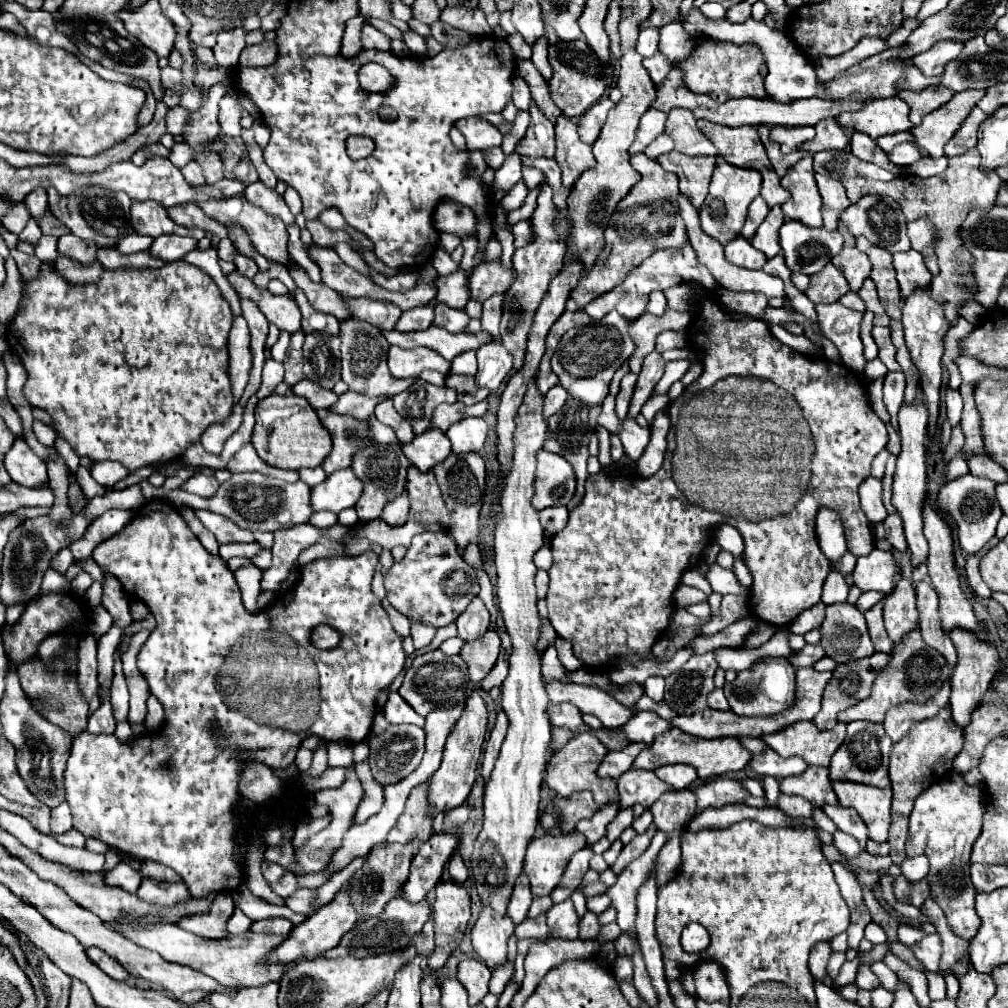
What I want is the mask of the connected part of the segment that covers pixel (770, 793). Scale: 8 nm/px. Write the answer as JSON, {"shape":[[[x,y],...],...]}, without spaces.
{"shape":[[[764,776],[762,778],[762,786],[764,786],[764,792],[766,792],[766,800],[770,802],[770,806],[776,806],[776,800],[780,796],[780,782],[772,776]]]}

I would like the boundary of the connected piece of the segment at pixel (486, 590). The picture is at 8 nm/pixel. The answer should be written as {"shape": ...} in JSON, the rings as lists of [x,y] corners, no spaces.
{"shape":[[[478,572],[478,580],[480,580],[480,598],[484,600],[486,608],[490,610],[492,614],[492,628],[498,630],[498,616],[500,616],[500,610],[498,610],[498,604],[494,602],[494,592],[492,592],[492,584],[488,580],[488,574],[486,572]]]}

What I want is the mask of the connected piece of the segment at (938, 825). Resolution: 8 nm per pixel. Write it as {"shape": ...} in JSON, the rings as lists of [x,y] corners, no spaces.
{"shape":[[[952,774],[948,780],[932,784],[916,798],[906,838],[908,858],[918,854],[928,856],[930,896],[942,906],[952,932],[966,940],[972,940],[980,926],[980,918],[974,910],[976,890],[970,880],[970,852],[982,832],[984,810],[982,790],[978,786],[968,786],[960,774]]]}

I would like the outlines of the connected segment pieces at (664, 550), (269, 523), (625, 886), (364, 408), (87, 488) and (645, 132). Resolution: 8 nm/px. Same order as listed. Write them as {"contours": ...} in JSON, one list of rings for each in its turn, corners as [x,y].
{"contours":[[[[670,454],[664,456],[664,464],[662,468],[648,480],[644,478],[626,478],[626,476],[618,476],[618,478],[610,478],[604,474],[604,470],[596,476],[588,476],[586,480],[586,494],[582,498],[582,502],[570,512],[570,518],[568,518],[568,524],[562,532],[558,532],[552,540],[550,540],[550,548],[552,548],[552,556],[554,556],[554,564],[552,568],[548,570],[550,574],[550,588],[548,588],[548,596],[546,596],[546,604],[548,604],[548,618],[554,626],[554,630],[558,632],[560,638],[564,640],[570,640],[572,646],[574,646],[574,654],[578,660],[590,664],[590,668],[604,668],[604,664],[608,664],[612,658],[616,656],[622,656],[622,654],[632,654],[632,652],[638,652],[638,654],[648,654],[650,648],[654,646],[654,642],[664,634],[664,630],[668,628],[670,624],[670,618],[674,614],[674,590],[678,588],[680,584],[680,578],[682,578],[682,572],[686,568],[696,568],[700,564],[700,552],[704,552],[704,546],[706,546],[711,537],[711,528],[722,524],[730,520],[728,516],[724,514],[718,514],[718,512],[710,512],[710,510],[704,510],[700,506],[694,506],[694,504],[688,504],[688,498],[682,490],[678,490],[674,478],[670,478]]],[[[232,474],[228,482],[224,482],[218,490],[216,496],[204,500],[200,496],[182,492],[182,490],[172,490],[166,494],[166,498],[176,504],[176,506],[190,506],[190,508],[204,508],[212,510],[216,514],[222,514],[236,522],[240,528],[246,530],[264,530],[264,532],[276,532],[286,526],[296,526],[302,522],[308,522],[312,516],[312,506],[310,506],[310,486],[304,482],[294,482],[288,484],[284,480],[276,480],[264,474]]],[[[658,830],[648,850],[634,862],[630,862],[630,866],[622,874],[618,874],[618,882],[608,890],[608,896],[612,898],[612,906],[617,912],[616,922],[622,932],[634,938],[634,942],[636,942],[636,894],[642,882],[646,880],[646,874],[650,874],[650,866],[654,864],[658,852],[666,842],[668,842],[668,834],[662,834]]],[[[344,392],[340,396],[340,400],[330,408],[332,412],[338,412],[338,414],[350,414],[358,420],[366,420],[370,416],[374,416],[374,406],[380,402],[382,398],[366,398],[364,394],[358,394],[358,392]]],[[[80,468],[80,470],[76,472],[76,480],[78,480],[80,488],[84,490],[84,494],[86,494],[88,498],[94,498],[94,496],[106,492],[104,486],[100,486],[98,482],[92,480],[92,476],[90,476],[90,472],[86,472],[86,468]]],[[[648,108],[642,118],[640,118],[640,126],[636,130],[636,140],[634,144],[630,146],[630,154],[638,154],[638,152],[644,152],[644,148],[654,140],[658,138],[662,132],[664,132],[664,124],[666,124],[666,114],[660,112],[660,110],[654,110],[654,108]]]]}

